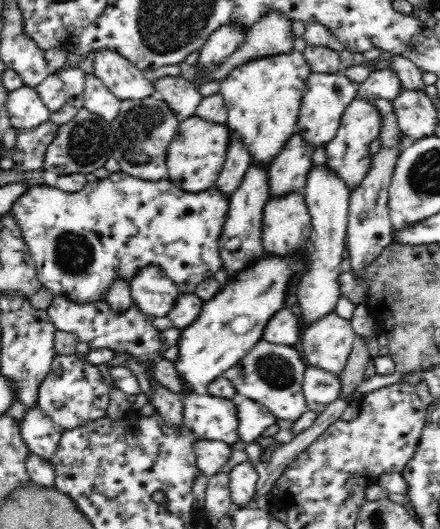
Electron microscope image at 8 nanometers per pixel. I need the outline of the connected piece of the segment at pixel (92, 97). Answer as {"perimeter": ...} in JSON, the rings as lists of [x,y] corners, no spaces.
{"perimeter":[[[89,75],[84,92],[84,108],[105,123],[114,123],[121,111],[121,101],[117,100],[95,75]]]}

